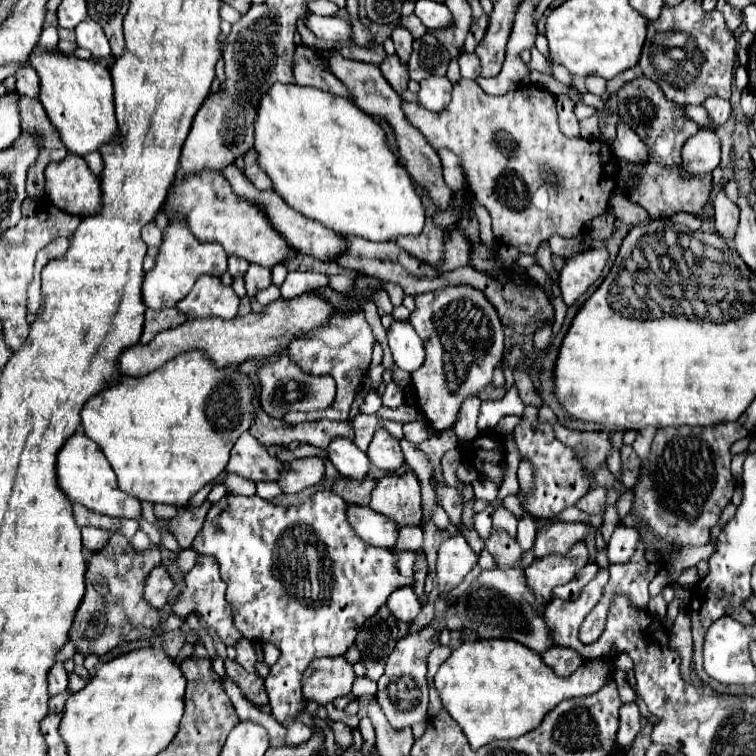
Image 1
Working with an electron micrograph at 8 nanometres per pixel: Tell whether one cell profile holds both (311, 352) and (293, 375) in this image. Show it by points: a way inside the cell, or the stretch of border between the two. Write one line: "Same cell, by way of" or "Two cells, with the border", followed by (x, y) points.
Two cells, with the border (287, 352), (288, 355), (298, 364), (298, 367), (301, 367), (306, 373), (315, 376), (331, 375), (334, 378), (336, 385)

